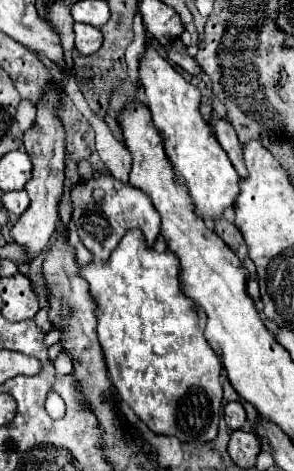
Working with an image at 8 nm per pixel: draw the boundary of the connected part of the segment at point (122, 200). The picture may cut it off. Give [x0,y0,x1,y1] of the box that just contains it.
[71,173,159,259]

